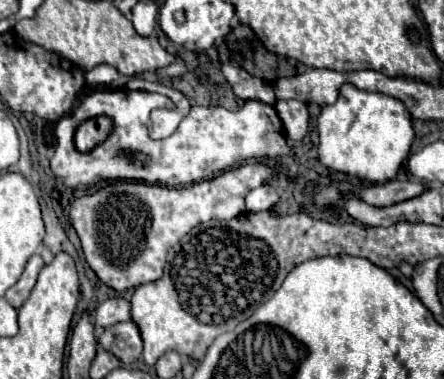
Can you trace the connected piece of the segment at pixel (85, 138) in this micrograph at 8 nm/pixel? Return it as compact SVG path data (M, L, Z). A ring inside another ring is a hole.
M99 116L85 120L75 132L74 142L77 150L81 152L93 150L97 144L101 144L109 136L112 129L113 122L108 117Z

